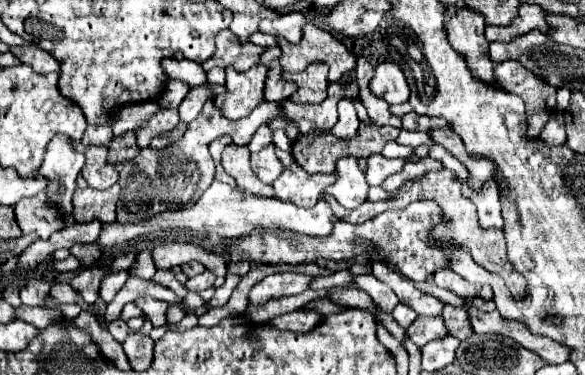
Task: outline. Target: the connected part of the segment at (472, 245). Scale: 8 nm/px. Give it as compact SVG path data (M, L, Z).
M450 169L430 171L422 181L416 181L410 189L402 189L402 187L400 187L400 189L396 191L396 199L392 199L392 201L380 201L380 203L368 203L368 201L366 201L364 205L360 205L360 207L354 209L354 211L348 211L348 209L340 207L340 203L336 203L336 199L332 199L332 195L326 195L324 199L330 203L334 215L336 215L338 219L348 221L348 223L364 223L364 221L368 221L368 219L380 215L380 213L386 211L386 209L404 209L404 207L408 207L408 203L414 203L414 201L420 201L420 199L432 199L434 203L438 203L438 205L442 207L444 217L446 217L444 223L438 223L438 225L432 229L434 239L440 241L440 243L452 243L454 247L466 249L466 251L472 255L472 259L476 259L476 261L480 259L480 255L484 255L484 257L486 257L486 259L484 259L484 261L486 261L484 267L490 265L490 271L494 271L494 265L498 265L498 269L496 269L498 275L500 275L500 271L502 271L502 273L506 271L506 275L510 273L510 275L506 277L508 289L512 291L512 295L516 295L516 299L524 299L524 277L516 275L516 271L514 271L510 265L500 263L500 255L506 255L506 239L504 239L502 229L482 229L482 227L480 227L474 203L472 203L468 197L462 195L462 183L458 181L456 173L452 173Z

